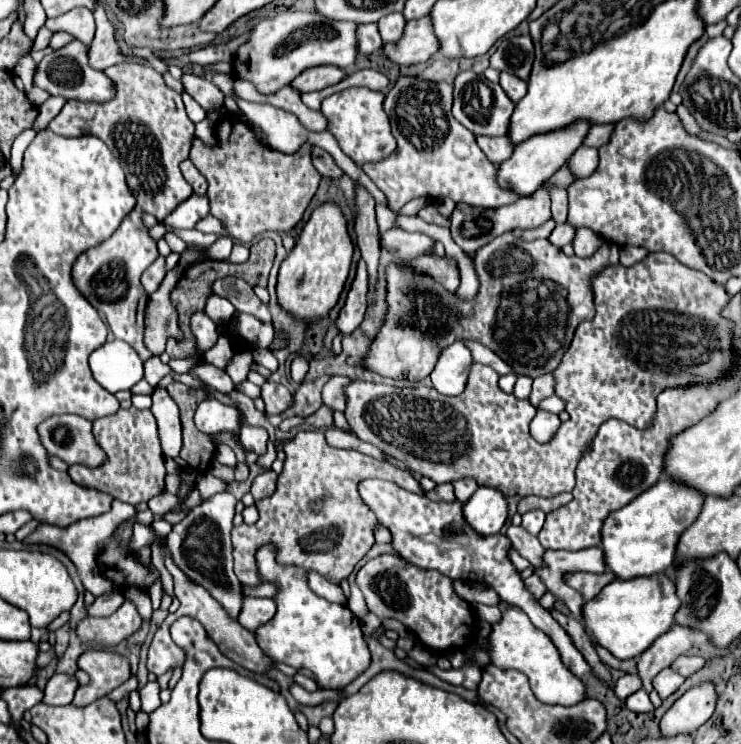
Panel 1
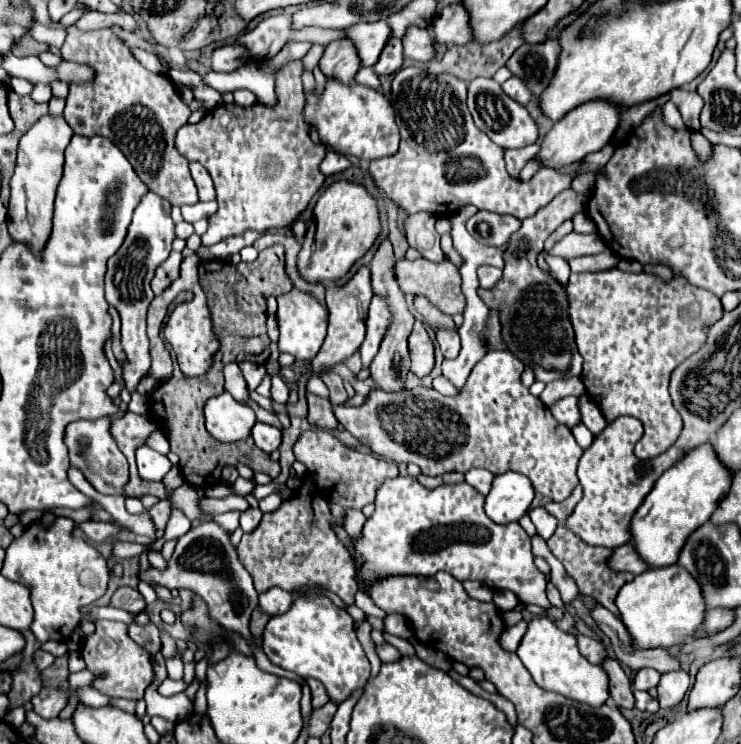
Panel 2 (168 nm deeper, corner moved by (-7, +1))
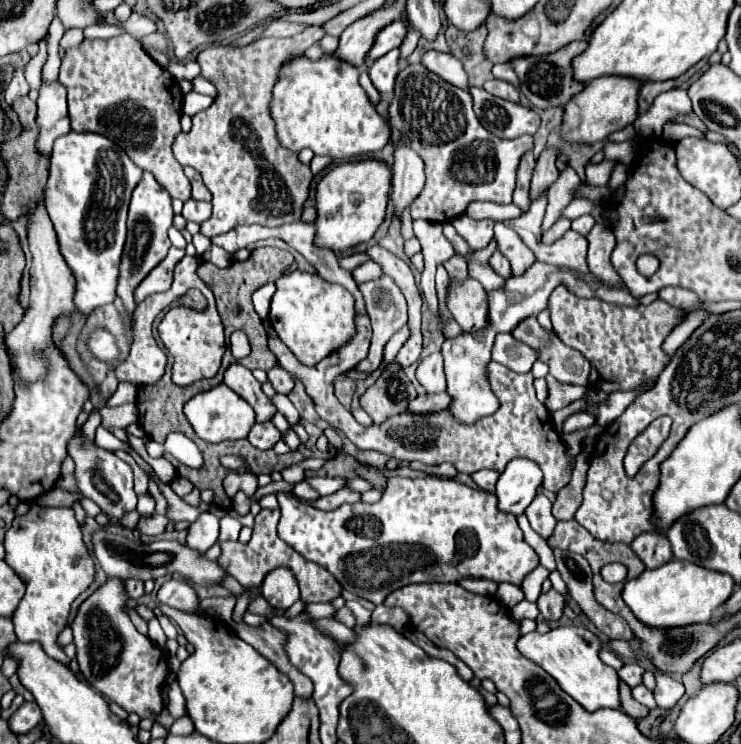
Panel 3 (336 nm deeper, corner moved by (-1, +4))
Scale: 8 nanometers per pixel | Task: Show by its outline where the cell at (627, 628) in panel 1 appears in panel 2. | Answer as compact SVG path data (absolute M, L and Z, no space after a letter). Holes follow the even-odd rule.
M678 563L636 575L634 581L620 589L616 607L638 649L684 645L688 637L698 633L706 617L706 601L700 583Z

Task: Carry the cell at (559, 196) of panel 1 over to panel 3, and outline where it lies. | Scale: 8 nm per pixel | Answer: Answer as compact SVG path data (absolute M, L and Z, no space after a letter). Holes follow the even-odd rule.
M408 64L398 72L394 96L388 106L390 126L392 126L392 146L398 142L406 142L418 156L422 156L426 166L426 186L422 194L410 204L412 218L424 218L432 222L448 222L460 214L464 214L466 206L472 200L486 200L494 204L510 204L514 182L516 182L516 168L520 156L532 148L532 136L518 136L514 140L502 140L490 134L476 118L472 110L472 96L468 90L450 86L450 82L438 78L434 72L426 70L422 64Z

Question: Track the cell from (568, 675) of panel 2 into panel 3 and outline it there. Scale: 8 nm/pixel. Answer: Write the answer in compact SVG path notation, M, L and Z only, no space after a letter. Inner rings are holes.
M558 626L546 634L538 634L534 630L520 636L518 650L524 658L542 666L542 670L546 670L560 684L560 688L586 710L618 708L618 674L598 658L600 640L590 630L580 626Z

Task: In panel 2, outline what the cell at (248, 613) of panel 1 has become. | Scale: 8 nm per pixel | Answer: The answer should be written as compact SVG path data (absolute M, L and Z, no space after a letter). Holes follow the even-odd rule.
M272 587L270 591L260 595L260 609L268 615L282 615L292 607L292 601L292 593L280 587Z

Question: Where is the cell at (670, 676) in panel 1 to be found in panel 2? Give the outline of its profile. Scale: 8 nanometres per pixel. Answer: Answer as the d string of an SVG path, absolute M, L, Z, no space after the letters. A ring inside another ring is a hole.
M668 671L660 677L660 683L658 683L658 701L660 701L660 707L668 709L668 707L674 707L678 705L686 691L690 687L690 677L686 671Z

